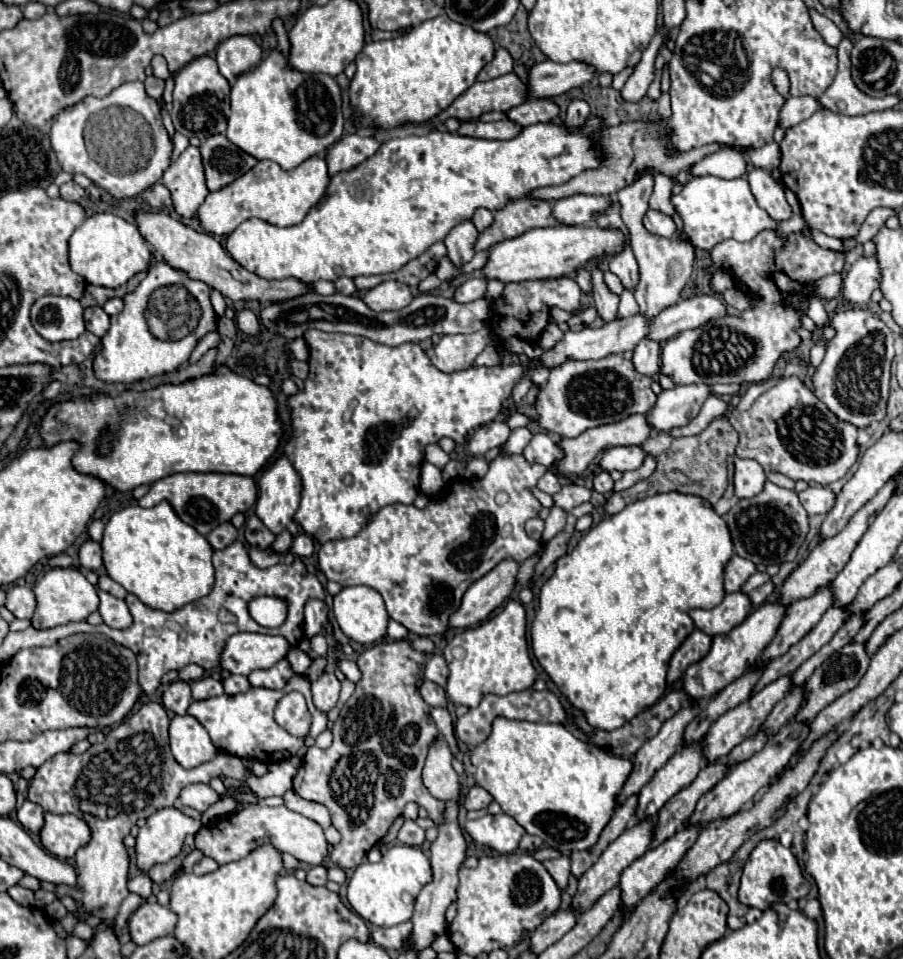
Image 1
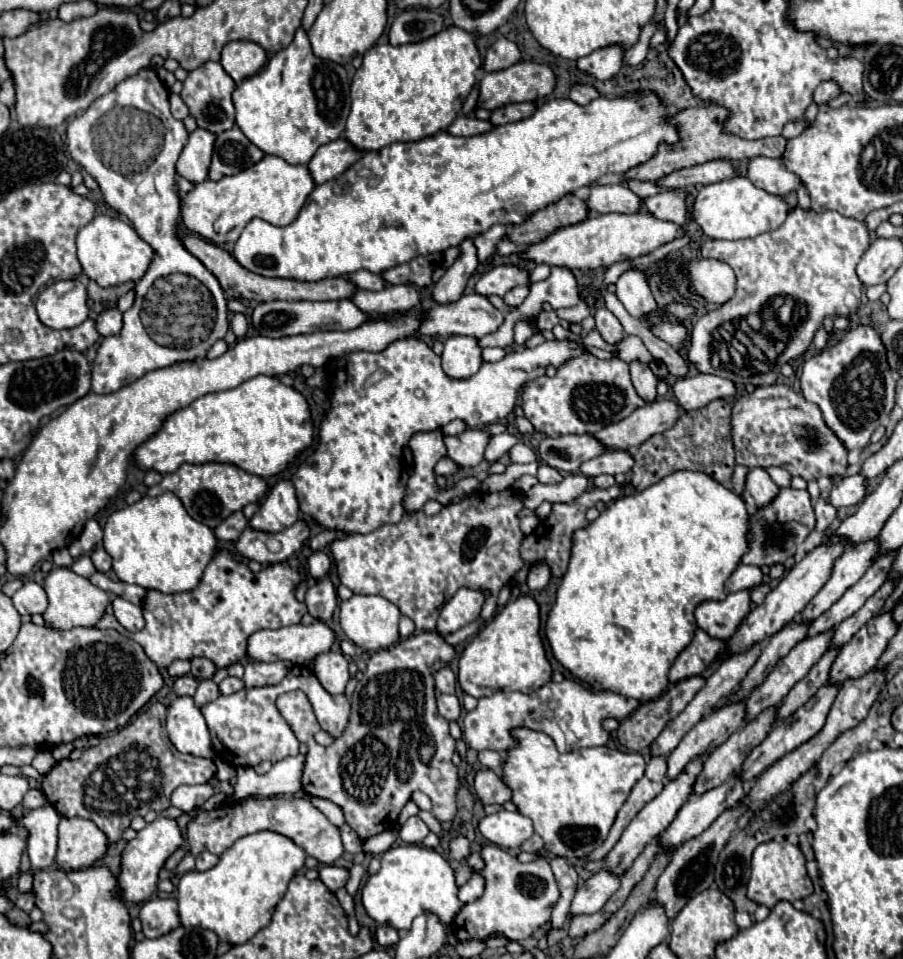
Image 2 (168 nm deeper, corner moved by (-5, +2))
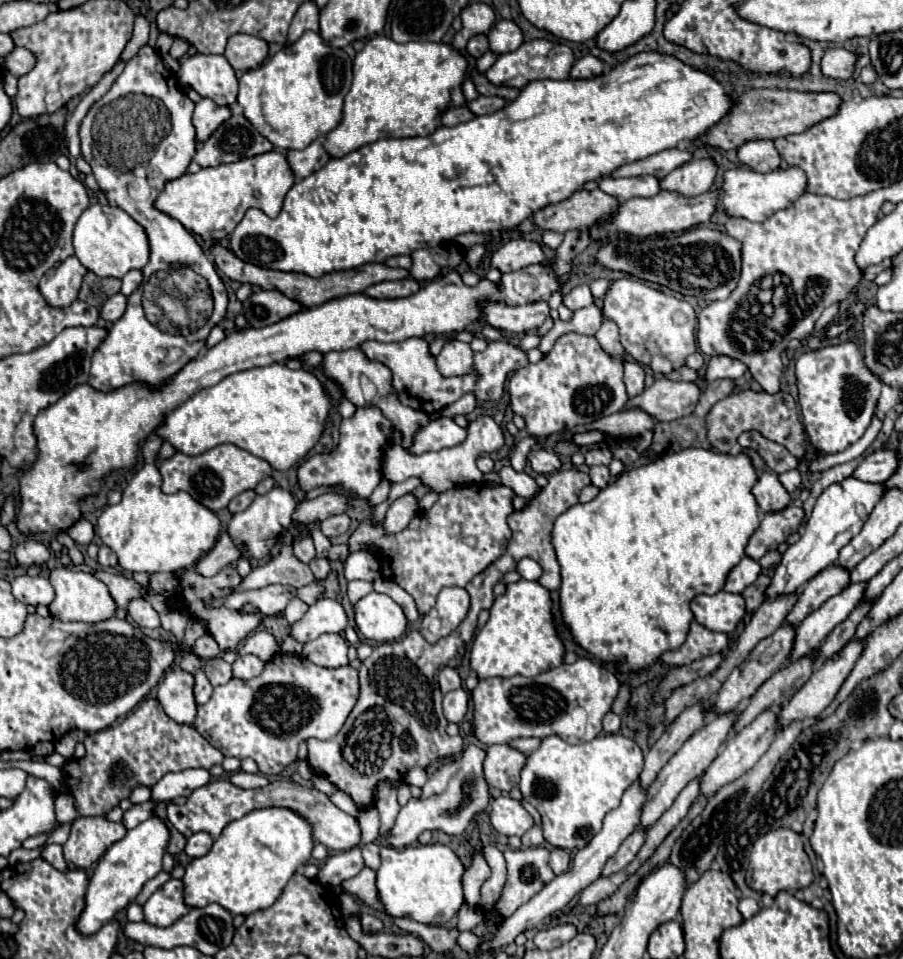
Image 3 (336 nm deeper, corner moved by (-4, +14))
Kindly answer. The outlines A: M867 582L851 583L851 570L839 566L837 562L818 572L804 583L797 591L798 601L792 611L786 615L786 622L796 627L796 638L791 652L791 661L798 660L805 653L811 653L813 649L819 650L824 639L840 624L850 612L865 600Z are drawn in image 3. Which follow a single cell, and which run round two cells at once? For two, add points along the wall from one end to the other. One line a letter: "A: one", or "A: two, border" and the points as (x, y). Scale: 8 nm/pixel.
A: two, border (850, 583), (834, 595), (828, 597), (796, 627)

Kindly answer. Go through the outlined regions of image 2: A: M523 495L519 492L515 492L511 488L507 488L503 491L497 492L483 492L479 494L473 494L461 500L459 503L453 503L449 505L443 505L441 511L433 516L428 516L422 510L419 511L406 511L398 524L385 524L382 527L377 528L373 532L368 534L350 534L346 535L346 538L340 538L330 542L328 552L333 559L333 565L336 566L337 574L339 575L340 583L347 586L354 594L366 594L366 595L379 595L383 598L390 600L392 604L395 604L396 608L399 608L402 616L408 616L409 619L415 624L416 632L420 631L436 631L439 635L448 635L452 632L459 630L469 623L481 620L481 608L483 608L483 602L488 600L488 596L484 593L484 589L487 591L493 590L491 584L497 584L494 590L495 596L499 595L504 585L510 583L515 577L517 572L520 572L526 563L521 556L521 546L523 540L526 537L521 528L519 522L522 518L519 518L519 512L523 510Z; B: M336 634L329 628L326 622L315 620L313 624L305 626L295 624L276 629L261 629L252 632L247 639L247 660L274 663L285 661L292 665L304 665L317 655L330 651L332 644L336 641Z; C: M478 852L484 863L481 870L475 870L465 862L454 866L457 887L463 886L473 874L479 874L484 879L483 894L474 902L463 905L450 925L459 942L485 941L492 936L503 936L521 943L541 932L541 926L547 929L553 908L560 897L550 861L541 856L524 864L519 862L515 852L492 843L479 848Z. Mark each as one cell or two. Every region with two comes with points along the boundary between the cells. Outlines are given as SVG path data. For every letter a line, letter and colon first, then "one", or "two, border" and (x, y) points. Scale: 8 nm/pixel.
A: two, border (482, 590), (480, 588), (462, 586), (440, 609), (435, 627), (436, 630)
B: one
C: one

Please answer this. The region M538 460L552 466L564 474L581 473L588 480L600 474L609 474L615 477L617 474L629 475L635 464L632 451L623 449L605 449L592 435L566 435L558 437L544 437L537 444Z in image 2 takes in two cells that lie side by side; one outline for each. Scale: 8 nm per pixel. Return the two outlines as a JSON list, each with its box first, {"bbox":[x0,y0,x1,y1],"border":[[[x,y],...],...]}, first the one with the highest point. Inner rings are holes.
[{"bbox":[537,435,606,474],"border":[[[592,435],[544,437],[537,444],[538,460],[564,474],[578,473],[582,462],[606,452]]]},{"bbox":[578,449,635,480],"border":[[[608,449],[603,454],[582,462],[578,473],[581,473],[588,480],[599,476],[600,474],[609,474],[615,477],[617,474],[629,475],[633,469],[635,459],[632,451],[623,449]]]}]

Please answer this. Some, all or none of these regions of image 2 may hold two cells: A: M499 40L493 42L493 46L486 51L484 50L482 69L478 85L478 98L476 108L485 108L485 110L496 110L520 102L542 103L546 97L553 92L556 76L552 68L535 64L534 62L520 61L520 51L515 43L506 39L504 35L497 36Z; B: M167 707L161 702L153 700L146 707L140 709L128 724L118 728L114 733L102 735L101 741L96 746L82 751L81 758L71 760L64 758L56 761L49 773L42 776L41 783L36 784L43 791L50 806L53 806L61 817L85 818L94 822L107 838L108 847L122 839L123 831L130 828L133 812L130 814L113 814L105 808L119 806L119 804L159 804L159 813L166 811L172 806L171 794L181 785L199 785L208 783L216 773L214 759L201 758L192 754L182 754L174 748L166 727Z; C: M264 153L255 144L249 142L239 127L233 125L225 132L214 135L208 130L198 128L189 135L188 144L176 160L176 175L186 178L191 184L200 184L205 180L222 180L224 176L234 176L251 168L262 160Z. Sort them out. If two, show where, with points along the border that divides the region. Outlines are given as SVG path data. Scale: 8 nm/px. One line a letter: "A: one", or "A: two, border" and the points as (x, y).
A: two, border (520, 61), (503, 69), (483, 73)
B: one
C: two, border (216, 135), (207, 172), (208, 178)

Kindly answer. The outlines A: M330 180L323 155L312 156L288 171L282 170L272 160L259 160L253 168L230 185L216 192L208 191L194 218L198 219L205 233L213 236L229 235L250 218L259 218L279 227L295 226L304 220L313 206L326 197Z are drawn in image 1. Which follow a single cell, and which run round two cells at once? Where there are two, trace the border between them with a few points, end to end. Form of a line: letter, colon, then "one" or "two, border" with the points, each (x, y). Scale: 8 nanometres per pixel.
A: one

